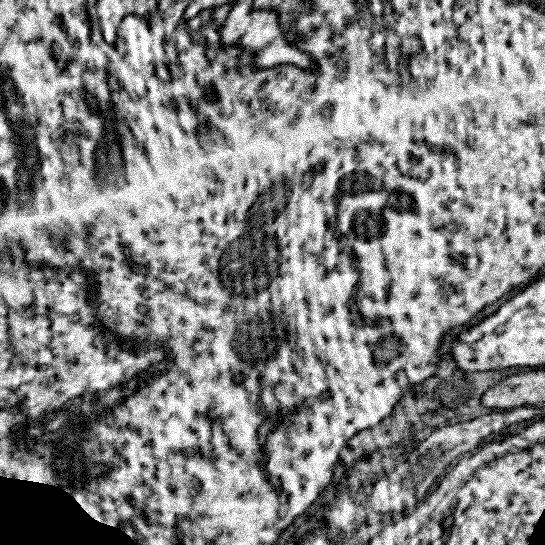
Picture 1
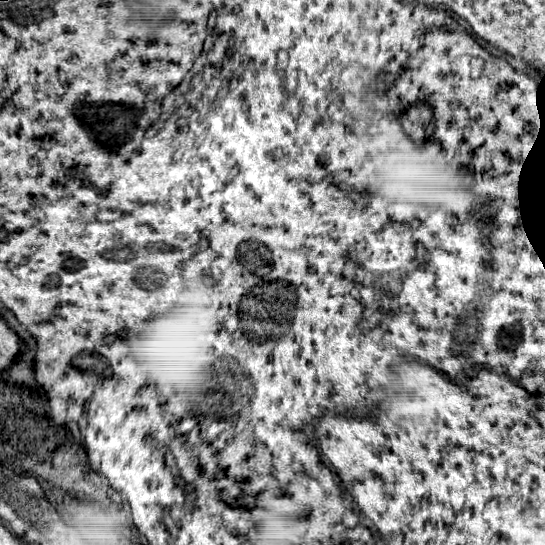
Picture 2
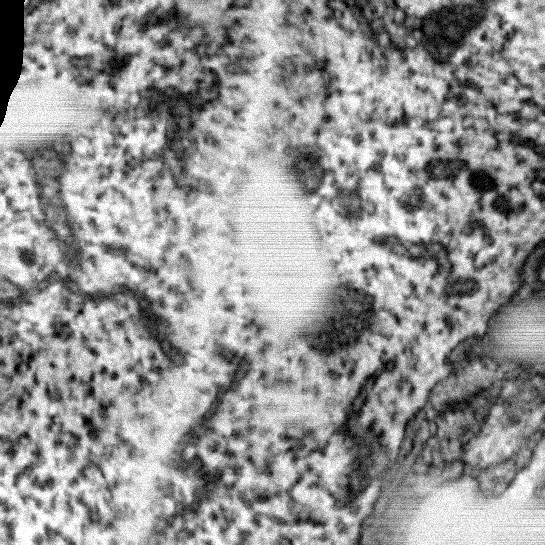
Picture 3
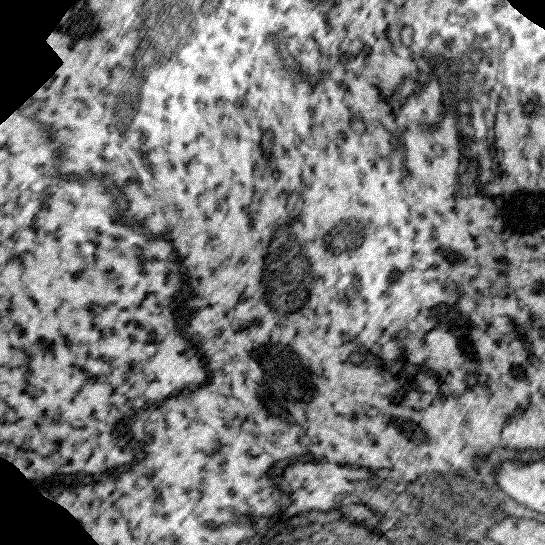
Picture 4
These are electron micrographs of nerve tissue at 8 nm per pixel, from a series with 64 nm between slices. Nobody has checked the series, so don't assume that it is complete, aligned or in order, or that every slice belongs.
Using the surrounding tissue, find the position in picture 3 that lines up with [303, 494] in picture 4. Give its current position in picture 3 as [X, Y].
[398, 419]

